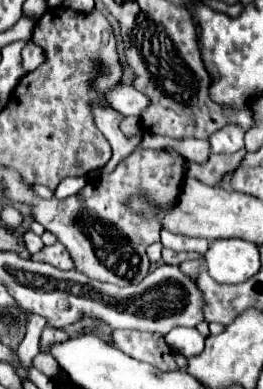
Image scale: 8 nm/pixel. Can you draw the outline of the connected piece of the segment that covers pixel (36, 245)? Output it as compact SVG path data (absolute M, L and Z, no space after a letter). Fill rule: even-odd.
M30 230L23 234L23 241L31 254L40 251L44 247L44 243L42 242L41 237Z

